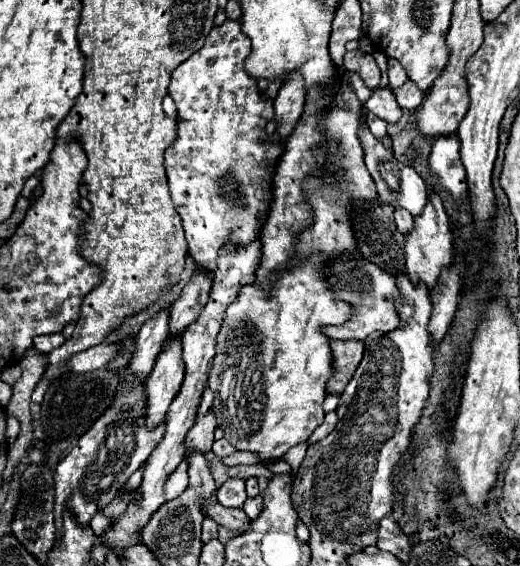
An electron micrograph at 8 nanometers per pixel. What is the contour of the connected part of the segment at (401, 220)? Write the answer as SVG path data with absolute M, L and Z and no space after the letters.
M396 209L396 211L394 211L394 217L396 217L396 225L400 227L402 233L412 229L412 215L408 215L406 209Z

